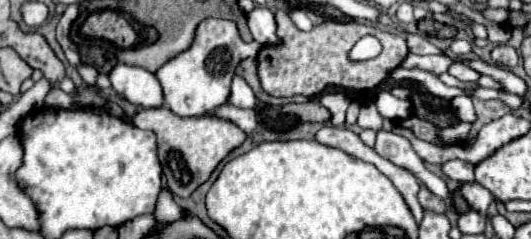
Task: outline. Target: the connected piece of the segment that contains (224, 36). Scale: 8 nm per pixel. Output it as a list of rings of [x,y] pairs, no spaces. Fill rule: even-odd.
[[[206,18],[200,22],[194,42],[188,50],[168,60],[158,72],[156,78],[164,90],[164,104],[176,116],[202,116],[206,112],[216,110],[228,100],[230,84],[236,74],[236,66],[246,58],[256,58],[262,46],[258,42],[244,42],[238,34],[236,22]]]

